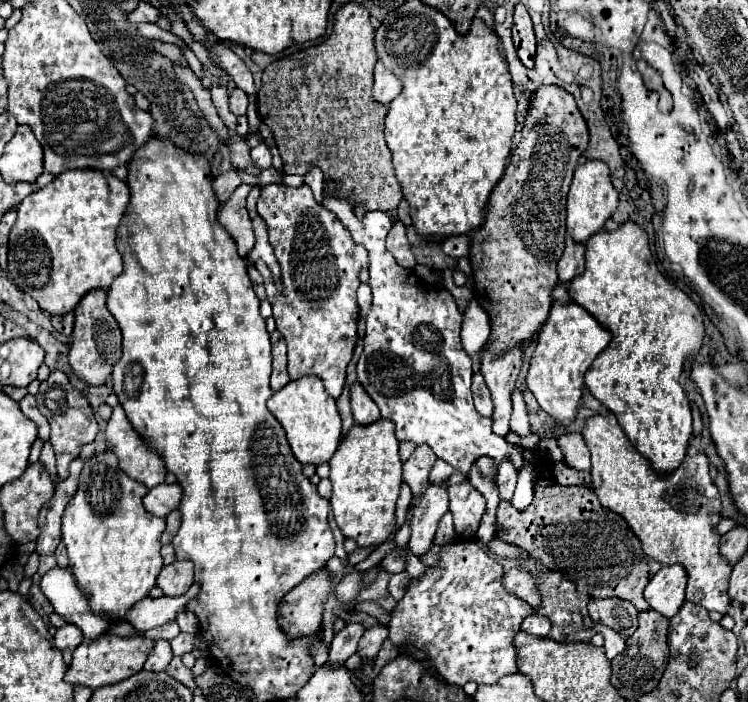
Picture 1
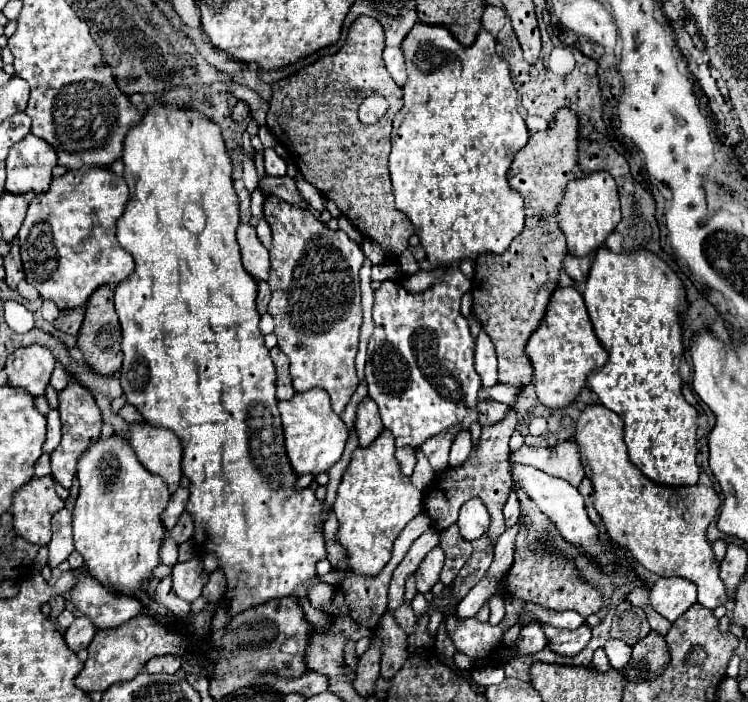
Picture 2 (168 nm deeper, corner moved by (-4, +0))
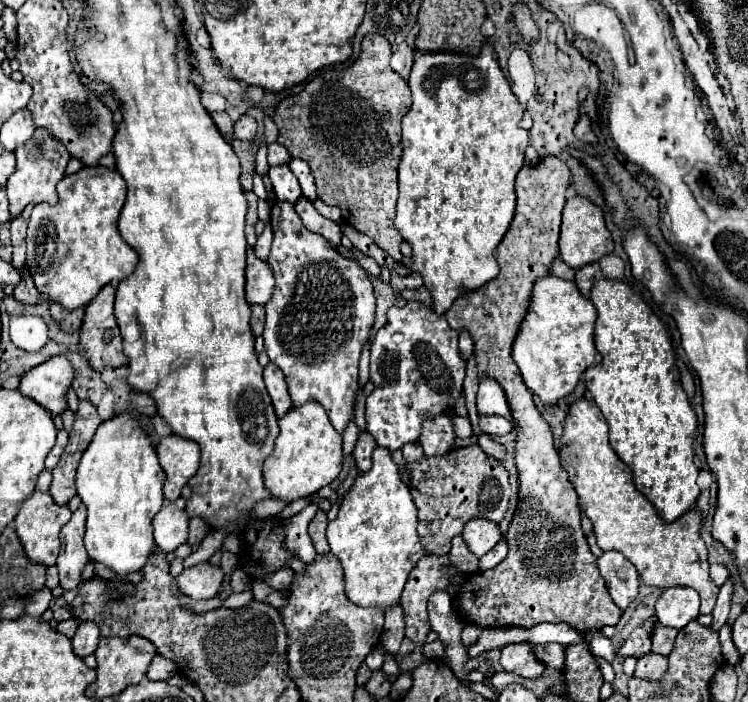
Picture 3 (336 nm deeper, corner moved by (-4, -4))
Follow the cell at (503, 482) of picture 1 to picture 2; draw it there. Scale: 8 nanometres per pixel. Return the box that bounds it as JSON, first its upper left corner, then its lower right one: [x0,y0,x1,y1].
[503,488,519,526]

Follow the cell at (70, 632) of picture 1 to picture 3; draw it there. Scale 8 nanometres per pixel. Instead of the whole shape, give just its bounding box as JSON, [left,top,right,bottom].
[73,622,99,658]

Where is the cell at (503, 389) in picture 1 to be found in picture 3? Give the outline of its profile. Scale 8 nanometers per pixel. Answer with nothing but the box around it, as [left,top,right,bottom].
[405,444,509,556]

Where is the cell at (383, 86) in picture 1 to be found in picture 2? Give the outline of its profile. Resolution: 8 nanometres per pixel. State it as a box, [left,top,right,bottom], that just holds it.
[383,48,407,86]

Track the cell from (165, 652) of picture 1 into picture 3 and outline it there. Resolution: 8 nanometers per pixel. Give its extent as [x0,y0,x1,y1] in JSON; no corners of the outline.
[147,656,177,680]

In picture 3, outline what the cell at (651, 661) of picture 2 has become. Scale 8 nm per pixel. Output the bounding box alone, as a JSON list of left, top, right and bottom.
[633,652,667,680]

